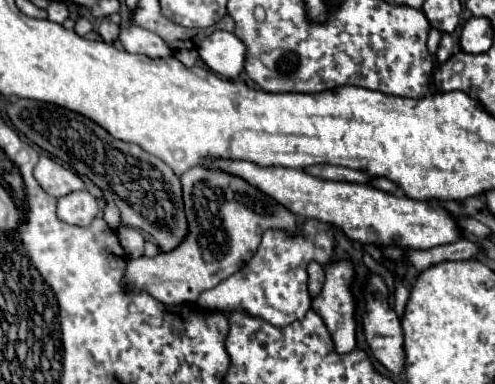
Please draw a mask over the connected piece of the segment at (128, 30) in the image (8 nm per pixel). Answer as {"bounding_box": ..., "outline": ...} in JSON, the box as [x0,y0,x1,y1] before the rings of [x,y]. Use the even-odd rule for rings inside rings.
{"bounding_box":[120,24,172,58],"outline":[[[130,24],[120,30],[120,42],[124,50],[132,54],[144,54],[148,58],[168,58],[172,56],[172,50],[168,44],[156,36],[154,32],[148,32],[136,24]]]}

